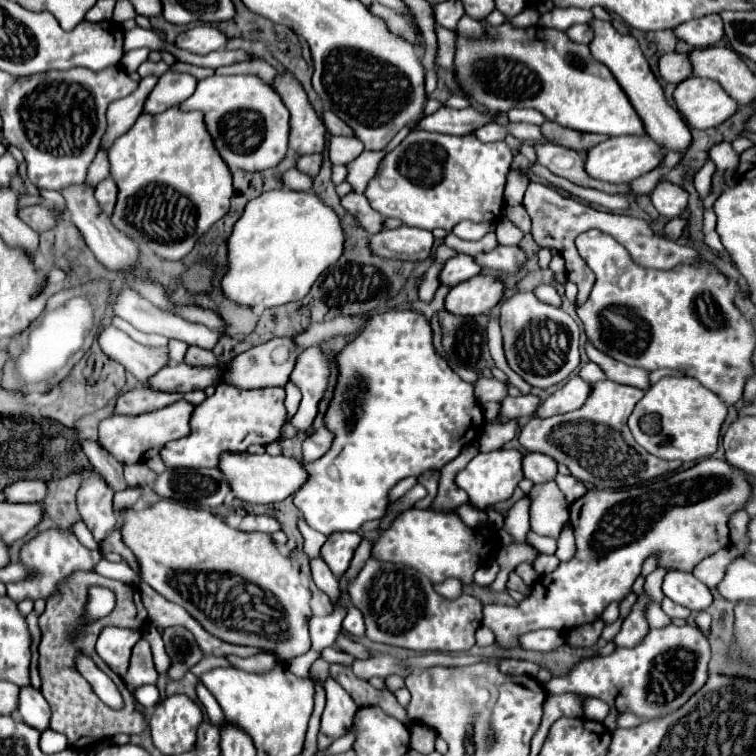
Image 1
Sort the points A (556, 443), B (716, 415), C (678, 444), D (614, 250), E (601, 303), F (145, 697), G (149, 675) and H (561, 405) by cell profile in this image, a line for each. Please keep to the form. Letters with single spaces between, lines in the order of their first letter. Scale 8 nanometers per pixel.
A
B C
D E
F
G
H

